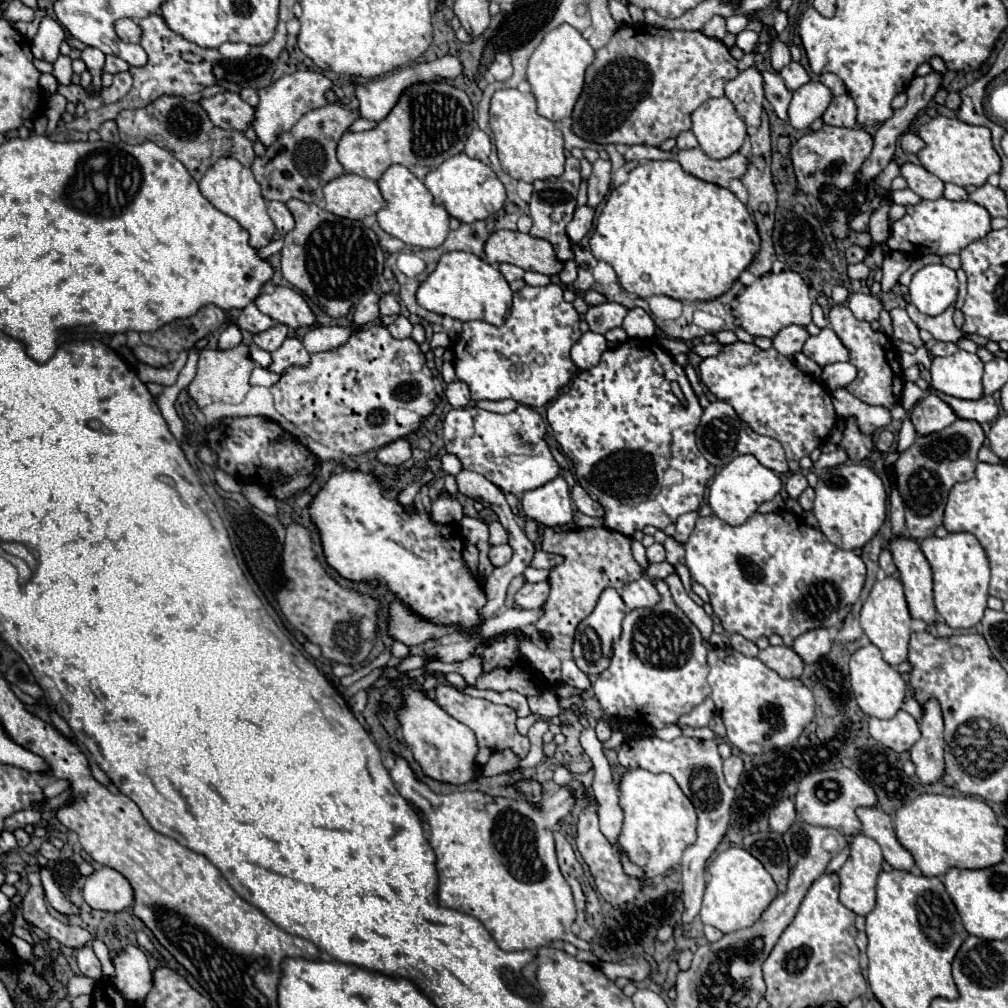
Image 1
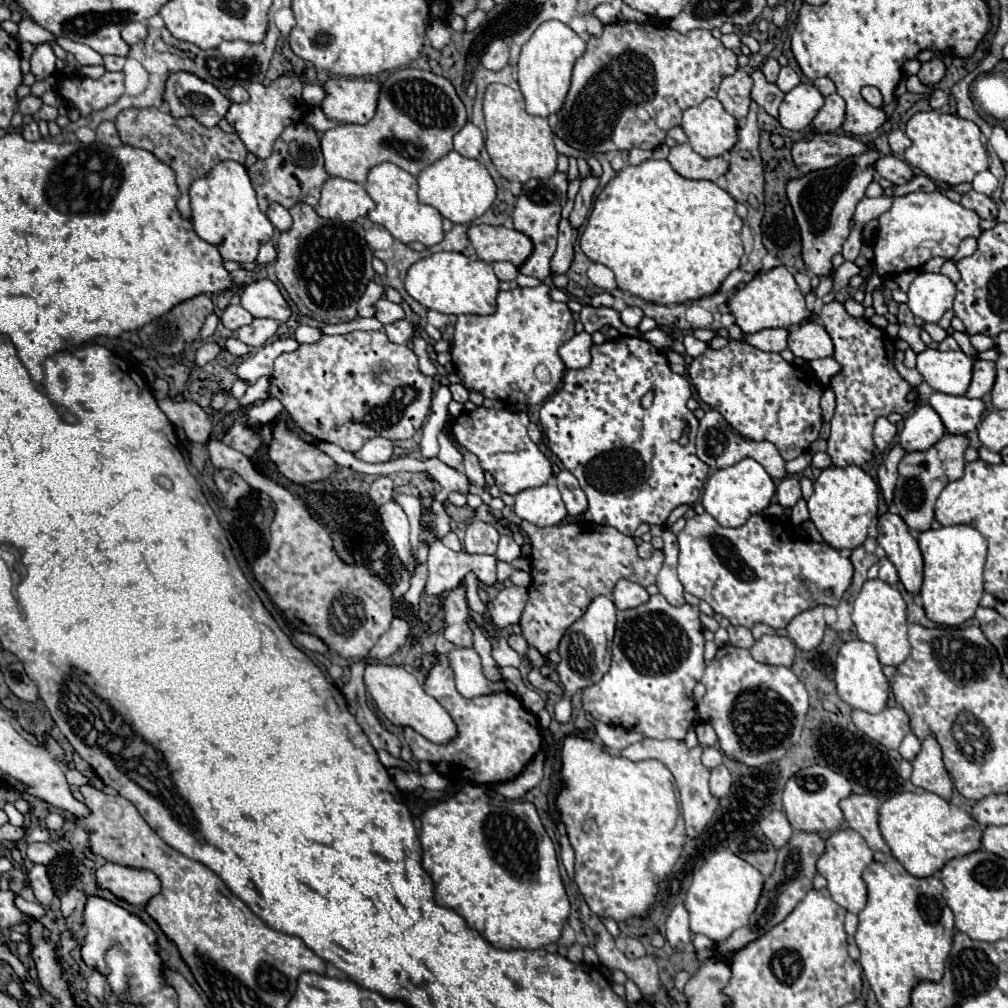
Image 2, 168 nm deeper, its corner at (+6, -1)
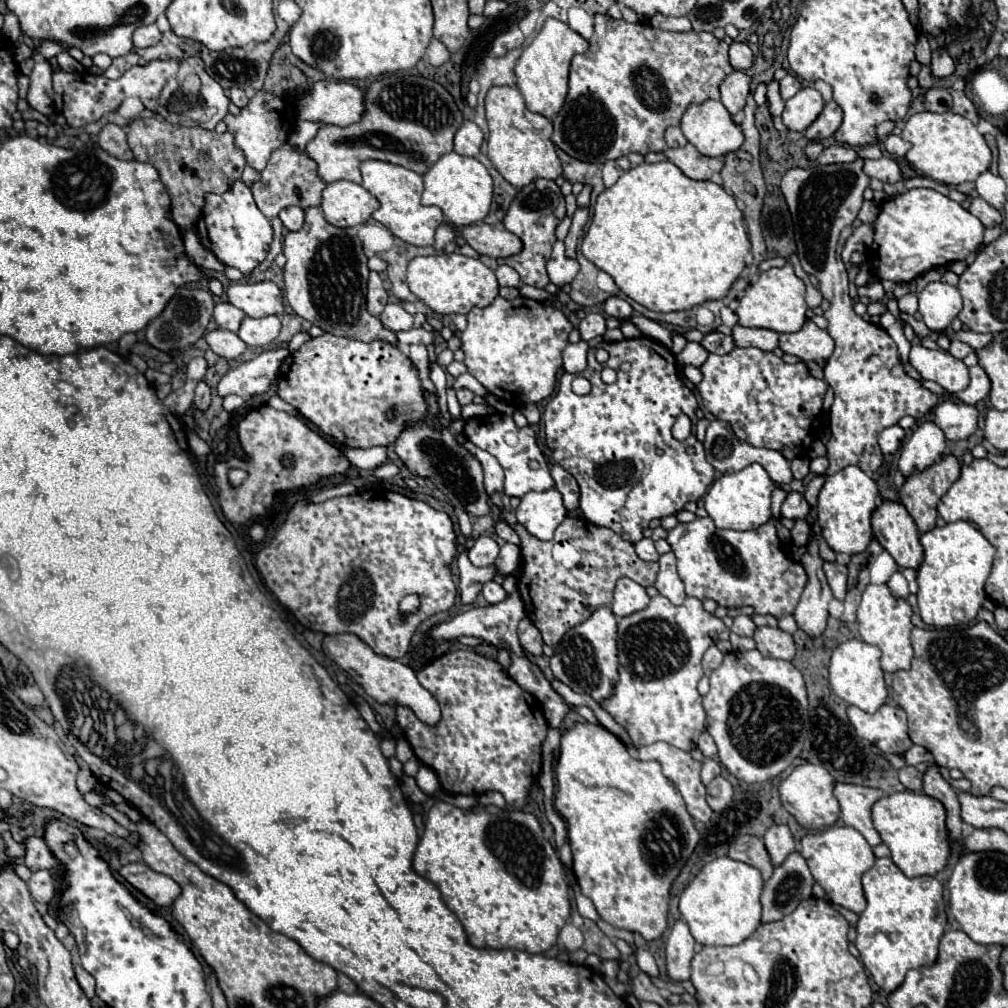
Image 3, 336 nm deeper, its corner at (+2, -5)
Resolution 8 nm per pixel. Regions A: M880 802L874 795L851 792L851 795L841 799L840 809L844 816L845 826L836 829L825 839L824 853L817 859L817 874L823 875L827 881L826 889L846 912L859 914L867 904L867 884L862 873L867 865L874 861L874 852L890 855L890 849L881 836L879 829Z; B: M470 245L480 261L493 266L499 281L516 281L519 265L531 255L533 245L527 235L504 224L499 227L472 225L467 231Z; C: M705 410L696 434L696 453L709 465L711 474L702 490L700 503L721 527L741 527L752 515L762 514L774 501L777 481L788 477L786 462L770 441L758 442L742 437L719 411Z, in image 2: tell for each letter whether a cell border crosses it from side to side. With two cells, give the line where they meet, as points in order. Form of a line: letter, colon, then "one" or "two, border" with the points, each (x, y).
A: two, border (845, 826), (848, 825), (856, 830), (866, 844), (874, 851)
B: two, border (491, 263), (497, 260), (508, 260), (517, 268)
C: two, border (711, 471), (733, 464), (742, 458), (750, 457), (754, 458), (776, 481)

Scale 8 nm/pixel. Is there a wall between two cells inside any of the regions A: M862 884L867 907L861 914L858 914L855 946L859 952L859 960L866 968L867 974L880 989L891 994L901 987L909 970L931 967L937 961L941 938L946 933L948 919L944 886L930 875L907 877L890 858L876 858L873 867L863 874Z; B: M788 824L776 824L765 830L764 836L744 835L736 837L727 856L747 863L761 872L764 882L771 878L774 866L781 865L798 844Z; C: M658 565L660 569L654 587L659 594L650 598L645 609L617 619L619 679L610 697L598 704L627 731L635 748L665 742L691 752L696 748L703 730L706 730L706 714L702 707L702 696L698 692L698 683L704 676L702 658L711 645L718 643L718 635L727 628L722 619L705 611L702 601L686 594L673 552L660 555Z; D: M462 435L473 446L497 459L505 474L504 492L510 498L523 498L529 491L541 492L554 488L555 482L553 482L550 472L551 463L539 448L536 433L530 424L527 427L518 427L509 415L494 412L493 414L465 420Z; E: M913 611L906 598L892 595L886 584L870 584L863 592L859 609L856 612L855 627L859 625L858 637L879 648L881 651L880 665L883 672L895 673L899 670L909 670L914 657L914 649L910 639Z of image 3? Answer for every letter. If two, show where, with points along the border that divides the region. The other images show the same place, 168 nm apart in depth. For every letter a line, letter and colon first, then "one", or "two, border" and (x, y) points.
A: one
B: two, border (762, 836), (761, 839), (773, 866)
C: two, border (659, 594), (663, 594), (674, 604), (678, 605), (688, 596)
D: one
E: one

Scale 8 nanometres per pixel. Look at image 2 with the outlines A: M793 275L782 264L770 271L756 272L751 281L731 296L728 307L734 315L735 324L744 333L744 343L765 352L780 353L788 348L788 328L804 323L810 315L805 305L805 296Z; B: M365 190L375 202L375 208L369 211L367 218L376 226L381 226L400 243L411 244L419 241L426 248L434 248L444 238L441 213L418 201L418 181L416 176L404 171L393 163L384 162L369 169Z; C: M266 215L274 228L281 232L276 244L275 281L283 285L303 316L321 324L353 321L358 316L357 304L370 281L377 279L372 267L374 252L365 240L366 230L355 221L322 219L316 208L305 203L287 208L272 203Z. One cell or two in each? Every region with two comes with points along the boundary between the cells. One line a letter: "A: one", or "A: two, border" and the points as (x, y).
A: two, border (787, 329), (783, 327), (768, 327), (744, 334)
B: one
C: two, border (290, 208), (292, 224), (281, 232)

